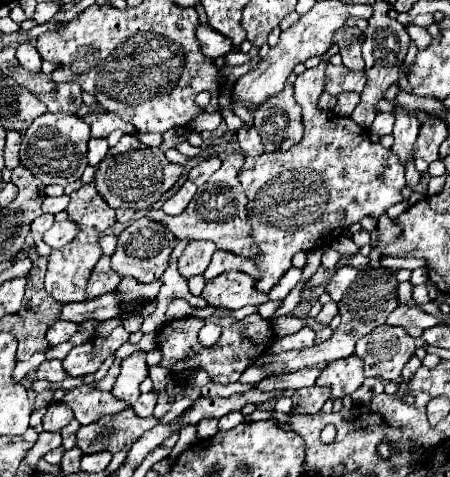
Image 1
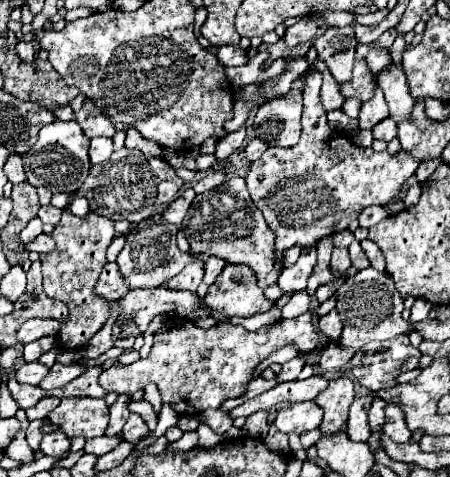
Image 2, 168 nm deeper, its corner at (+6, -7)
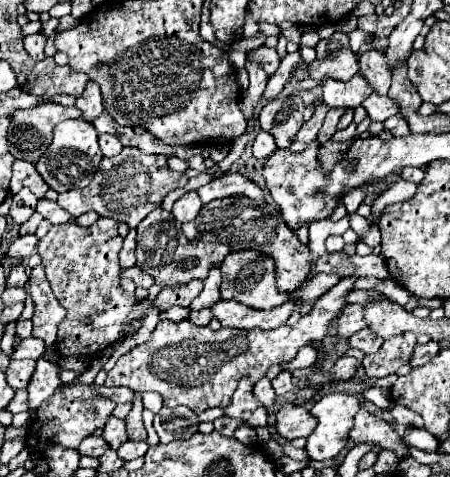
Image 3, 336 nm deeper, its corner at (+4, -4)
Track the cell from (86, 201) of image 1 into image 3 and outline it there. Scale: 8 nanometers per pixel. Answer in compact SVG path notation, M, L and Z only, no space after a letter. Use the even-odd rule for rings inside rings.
M100 218L90 228L82 228L76 222L52 226L48 234L38 242L38 254L42 258L42 266L46 270L48 282L56 294L56 298L66 308L66 318L58 324L58 338L56 338L56 350L62 356L82 356L82 358L94 358L98 352L106 350L114 342L118 342L124 334L128 334L130 324L134 320L144 320L150 306L156 306L158 312L166 312L172 306L190 306L190 302L202 292L202 282L192 280L184 286L164 286L162 292L156 296L154 302L144 298L142 302L134 296L124 294L120 285L120 262L118 252L122 248L122 236L118 234L118 222L112 218Z

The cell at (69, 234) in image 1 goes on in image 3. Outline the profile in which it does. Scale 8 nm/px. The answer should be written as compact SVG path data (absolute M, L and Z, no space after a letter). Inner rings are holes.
M20 236L10 244L10 248L6 250L4 256L12 258L12 260L24 260L26 256L30 256L30 252L36 250L36 244L38 244L36 236Z

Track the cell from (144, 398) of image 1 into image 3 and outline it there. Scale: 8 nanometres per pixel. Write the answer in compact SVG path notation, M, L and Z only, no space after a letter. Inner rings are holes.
M134 400L134 406L130 414L126 416L126 430L128 430L128 440L146 440L146 428L142 422L142 400Z

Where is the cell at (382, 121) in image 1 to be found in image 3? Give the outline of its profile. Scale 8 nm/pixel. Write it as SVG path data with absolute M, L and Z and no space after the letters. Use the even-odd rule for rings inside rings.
M396 114L396 116L390 116L386 122L384 122L384 128L388 128L392 132L392 136L408 136L410 134L410 128L408 128L408 122L402 114Z

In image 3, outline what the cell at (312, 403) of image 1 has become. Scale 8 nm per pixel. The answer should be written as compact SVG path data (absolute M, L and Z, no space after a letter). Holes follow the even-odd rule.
M284 404L276 412L276 430L286 440L296 438L308 438L316 428L314 416L310 416L310 410L306 406L296 404Z

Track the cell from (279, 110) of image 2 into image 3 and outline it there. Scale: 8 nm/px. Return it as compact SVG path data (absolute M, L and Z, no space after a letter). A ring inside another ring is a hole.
M298 96L288 98L274 98L270 100L258 120L260 128L270 132L276 138L278 148L288 148L302 128L302 114L304 114L304 102Z

